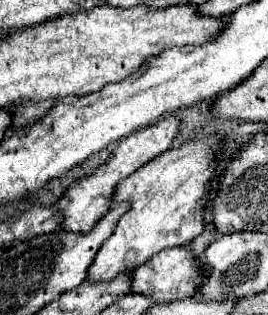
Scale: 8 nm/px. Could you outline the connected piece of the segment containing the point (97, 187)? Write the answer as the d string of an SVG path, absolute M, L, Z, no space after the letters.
M167 116L167 118L161 118L157 124L141 128L141 130L133 132L131 136L123 138L119 142L119 146L115 148L115 152L107 158L105 164L101 164L97 168L95 174L73 182L69 186L69 190L63 194L63 198L57 202L57 208L63 210L63 214L65 214L63 230L89 232L101 220L101 216L111 208L111 194L115 194L117 184L123 178L127 178L129 174L133 174L137 168L141 168L143 164L147 164L149 160L153 160L155 156L159 156L167 148L171 148L171 142L177 134L179 134L179 118Z

